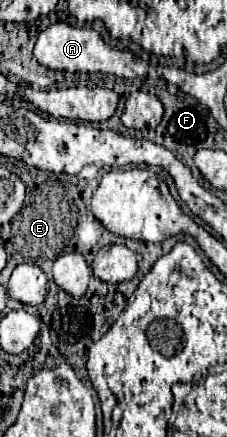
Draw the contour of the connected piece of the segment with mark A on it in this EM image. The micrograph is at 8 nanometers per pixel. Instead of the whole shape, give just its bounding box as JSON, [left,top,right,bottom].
[33,23,133,77]

